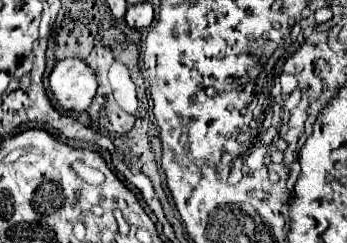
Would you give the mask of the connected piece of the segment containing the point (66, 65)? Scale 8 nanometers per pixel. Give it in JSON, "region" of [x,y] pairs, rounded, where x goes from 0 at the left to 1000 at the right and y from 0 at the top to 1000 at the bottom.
{"region":[[[231,239],[167,247],[138,329],[156,412],[196,461],[254,453],[282,370],[271,288]]]}

